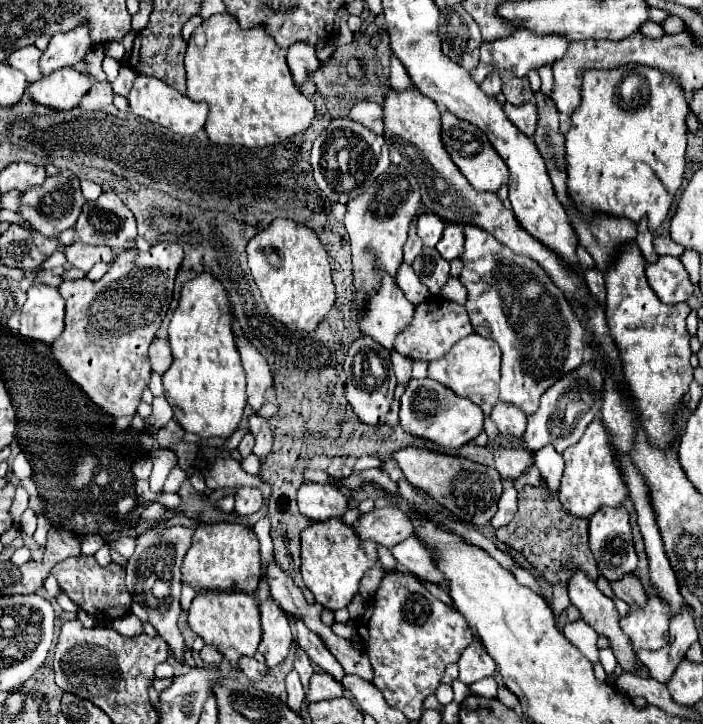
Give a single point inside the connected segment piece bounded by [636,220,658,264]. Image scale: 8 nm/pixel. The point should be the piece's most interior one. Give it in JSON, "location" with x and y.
{"location":[644,240]}

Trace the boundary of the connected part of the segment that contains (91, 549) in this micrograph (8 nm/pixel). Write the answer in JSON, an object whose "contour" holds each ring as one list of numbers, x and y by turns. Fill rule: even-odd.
{"contour":[[82,534,82,536,80,536,80,552,82,552,84,556,94,554,102,544,104,544,104,540,102,540,98,534]]}

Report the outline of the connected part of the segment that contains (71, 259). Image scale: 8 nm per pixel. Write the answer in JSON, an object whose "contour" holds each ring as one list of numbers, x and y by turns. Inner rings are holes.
{"contour":[[74,242,64,250,68,264,80,268,82,272,88,272,96,262,112,262,114,254,108,246,88,246,82,242]]}

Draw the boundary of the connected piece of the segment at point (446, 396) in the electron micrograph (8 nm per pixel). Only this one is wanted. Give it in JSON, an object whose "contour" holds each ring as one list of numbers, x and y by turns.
{"contour":[[430,378,410,380,410,386,400,398,400,426,418,438,430,440,446,450,458,450,460,446,478,438,484,432,484,412,472,404,468,398,456,396,450,388,436,384]]}

